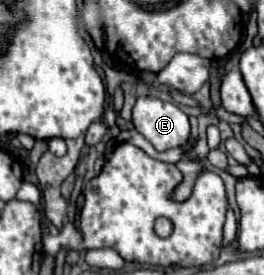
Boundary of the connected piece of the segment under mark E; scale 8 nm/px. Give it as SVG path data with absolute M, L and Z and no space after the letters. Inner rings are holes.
M138 97L132 109L132 123L136 131L154 145L156 151L180 147L190 137L188 115L174 103L154 97Z

